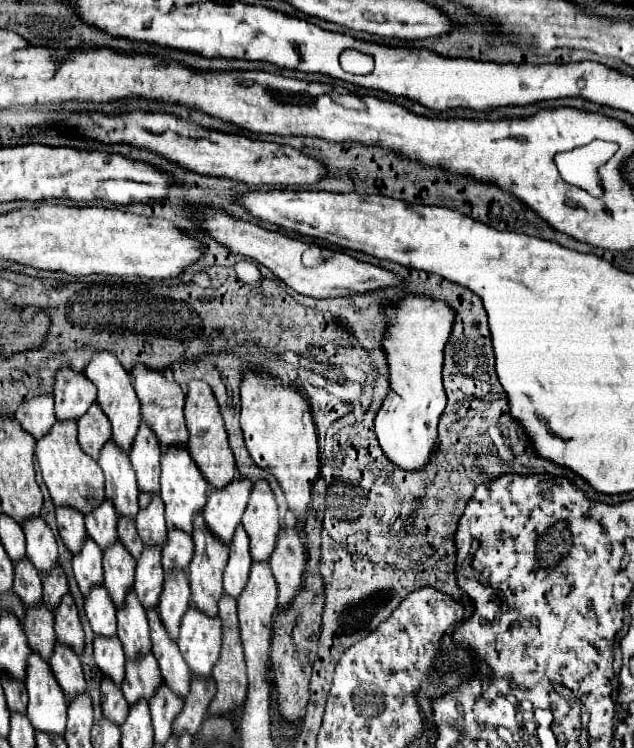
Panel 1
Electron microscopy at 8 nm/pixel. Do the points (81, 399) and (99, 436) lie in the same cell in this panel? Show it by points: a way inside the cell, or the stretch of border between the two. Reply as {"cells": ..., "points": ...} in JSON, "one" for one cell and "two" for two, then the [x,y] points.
{"cells":"two","points":[[76,421],[79,421],[82,417],[84,417],[84,415],[87,413],[87,410],[89,410],[89,408],[96,401]]}

